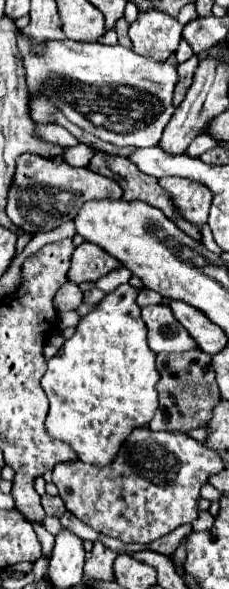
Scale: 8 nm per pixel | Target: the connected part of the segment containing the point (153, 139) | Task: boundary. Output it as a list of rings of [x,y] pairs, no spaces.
[[[16,27],[16,39],[30,95],[52,101],[68,121],[106,143],[118,147],[158,145],[174,113],[172,93],[178,73],[172,63],[140,57],[122,45],[78,43],[70,39],[44,41],[42,51],[34,53],[34,41],[20,27]]]

